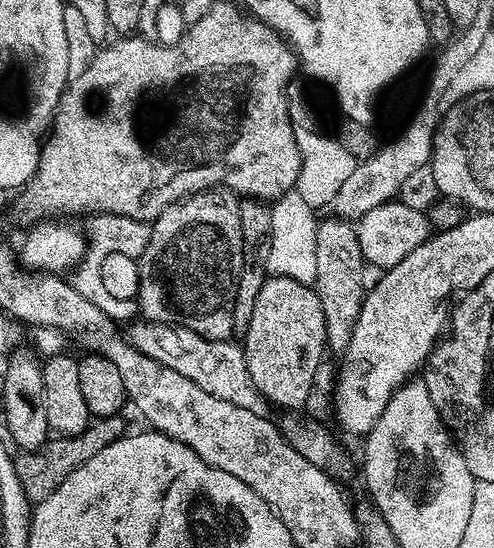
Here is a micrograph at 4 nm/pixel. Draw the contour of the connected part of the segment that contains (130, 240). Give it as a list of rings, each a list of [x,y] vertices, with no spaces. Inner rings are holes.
[[[101,214],[91,216],[87,233],[87,251],[83,260],[80,261],[75,268],[76,277],[72,279],[72,283],[80,295],[95,304],[96,307],[108,315],[108,317],[116,322],[126,321],[125,323],[135,320],[140,313],[137,298],[134,299],[117,299],[109,290],[106,290],[103,279],[103,263],[108,255],[118,253],[120,255],[128,255],[129,258],[137,260],[142,257],[147,249],[148,239],[151,238],[151,224],[146,221],[129,219],[127,216],[116,216],[114,214]]]

